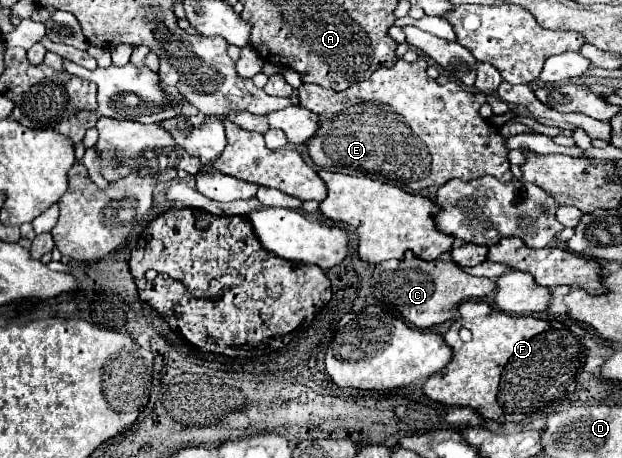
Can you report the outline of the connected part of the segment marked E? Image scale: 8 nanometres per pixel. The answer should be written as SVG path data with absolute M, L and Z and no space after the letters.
M399 59L391 69L377 69L369 79L355 83L345 91L329 91L321 85L303 83L299 87L301 107L321 117L317 135L307 143L313 163L319 167L337 167L337 171L351 175L373 177L411 193L433 185L439 187L455 177L471 181L481 175L493 175L499 181L511 181L513 173L509 169L511 163L507 159L509 149L505 139L479 115L479 107L487 101L485 95L465 89L459 83L439 85L435 79L427 77L425 69L425 59L413 63Z

